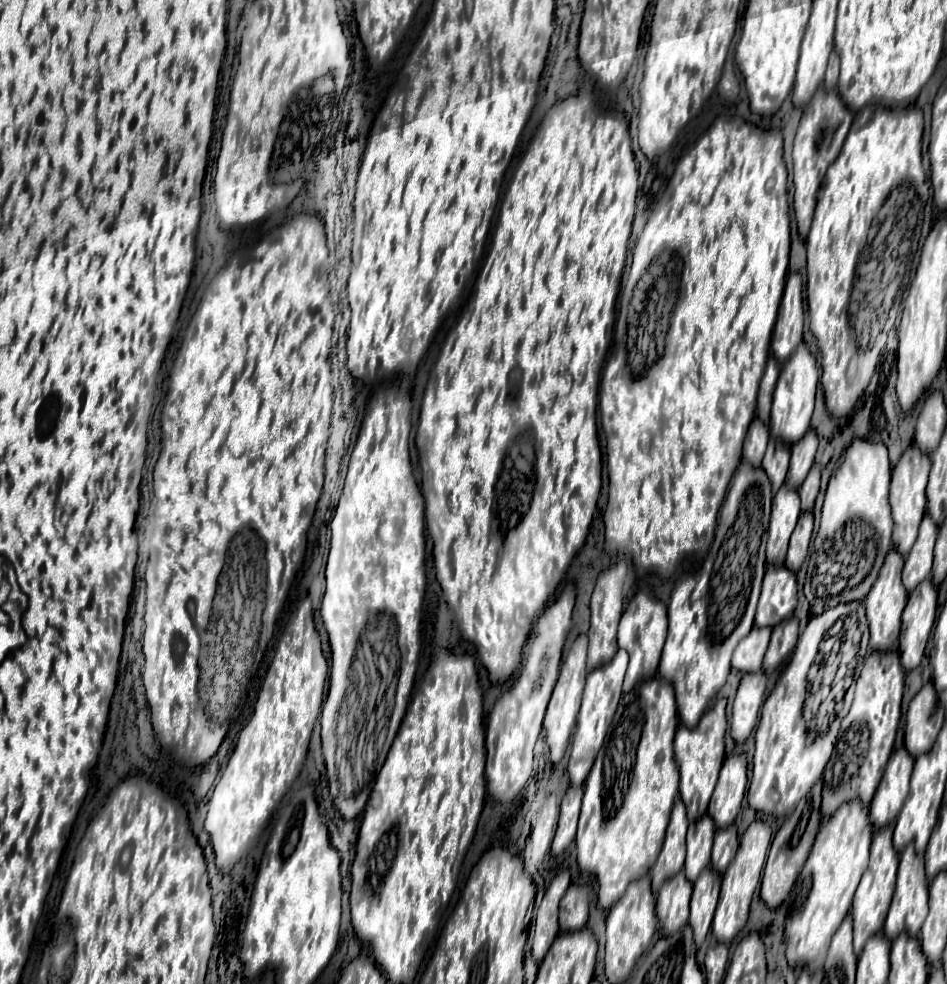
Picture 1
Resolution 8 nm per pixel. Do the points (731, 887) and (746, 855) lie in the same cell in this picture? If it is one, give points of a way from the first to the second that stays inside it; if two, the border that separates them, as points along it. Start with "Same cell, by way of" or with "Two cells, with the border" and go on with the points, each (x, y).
Same cell, by way of (732, 887), (737, 876)

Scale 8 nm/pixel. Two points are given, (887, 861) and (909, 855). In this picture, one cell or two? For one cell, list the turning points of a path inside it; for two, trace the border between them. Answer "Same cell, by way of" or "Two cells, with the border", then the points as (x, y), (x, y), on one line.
Two cells, with the border (882, 932), (896, 889), (896, 874), (900, 861), (900, 852)

